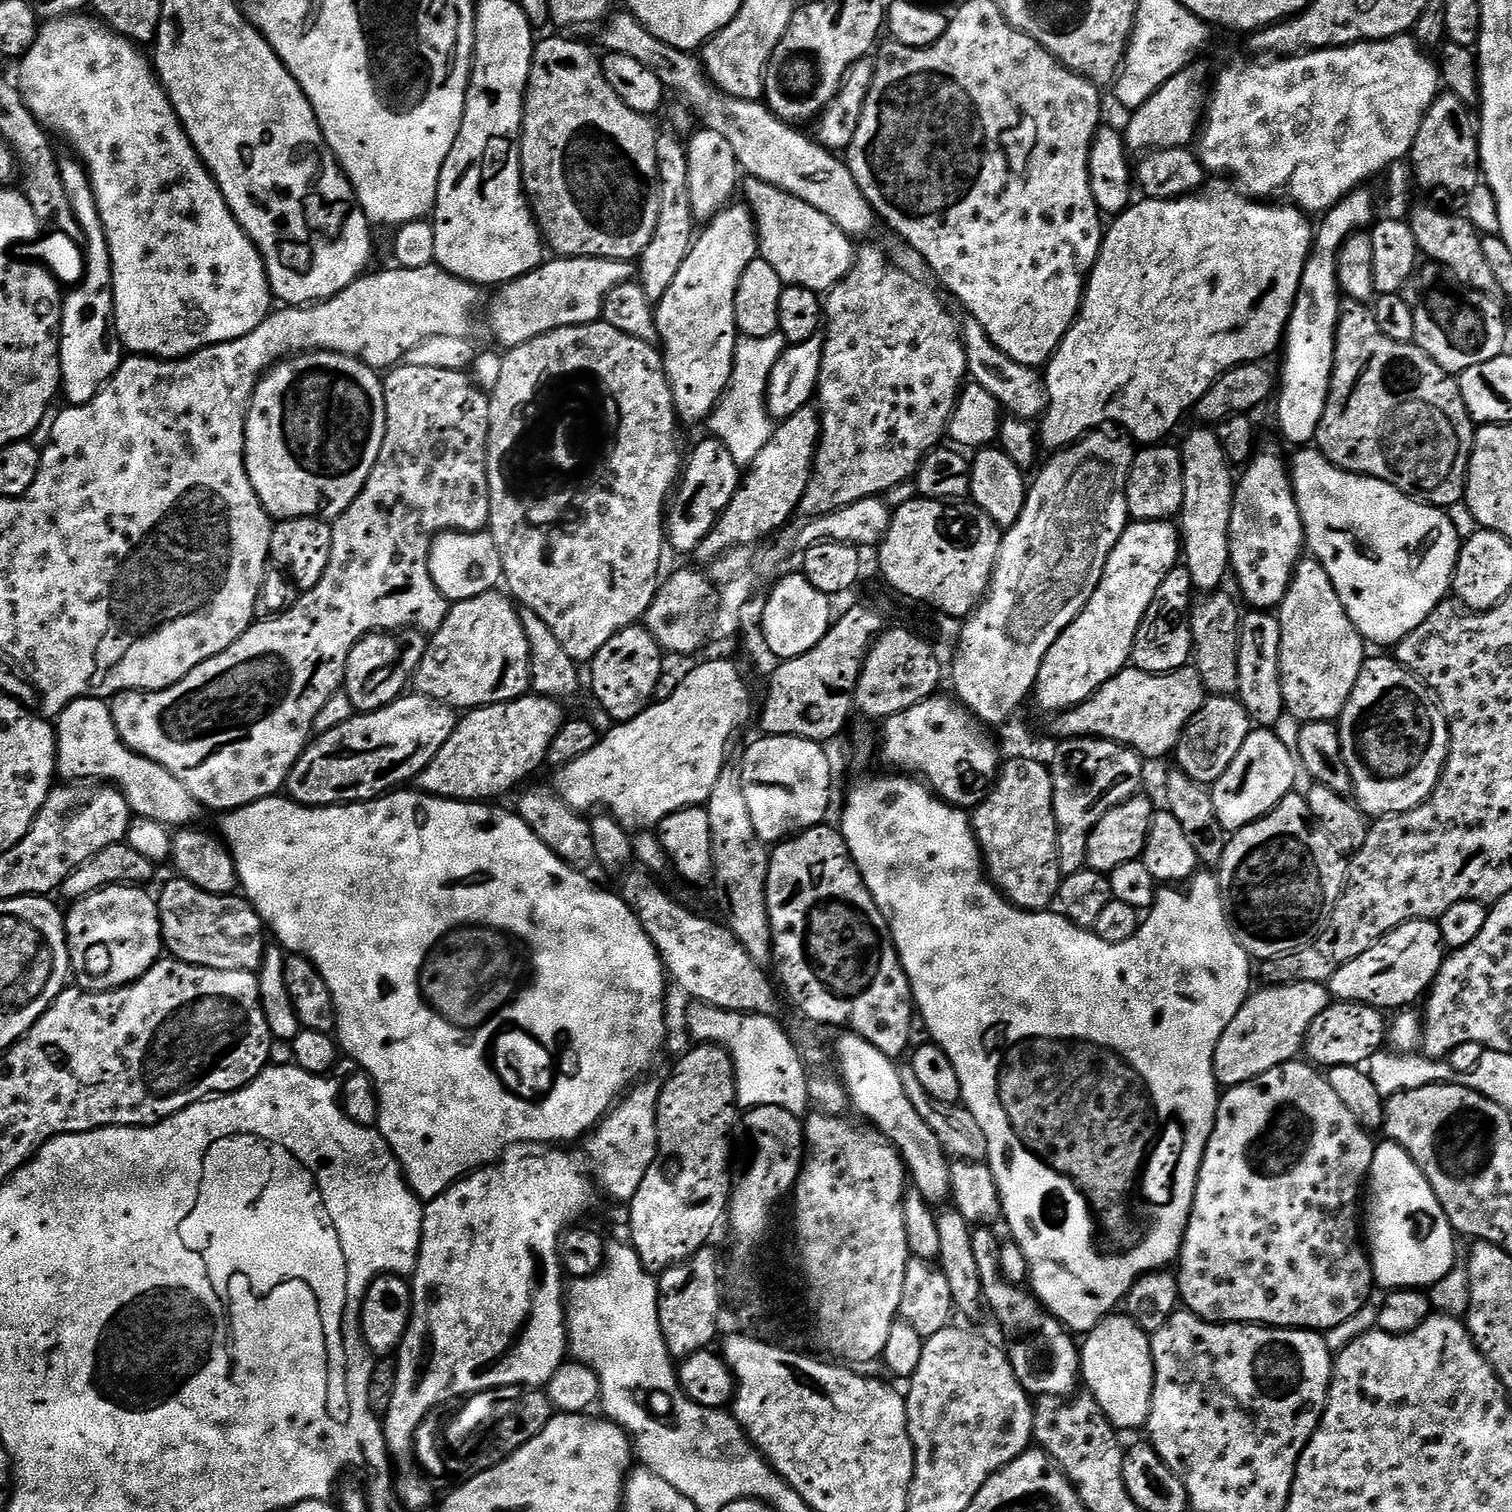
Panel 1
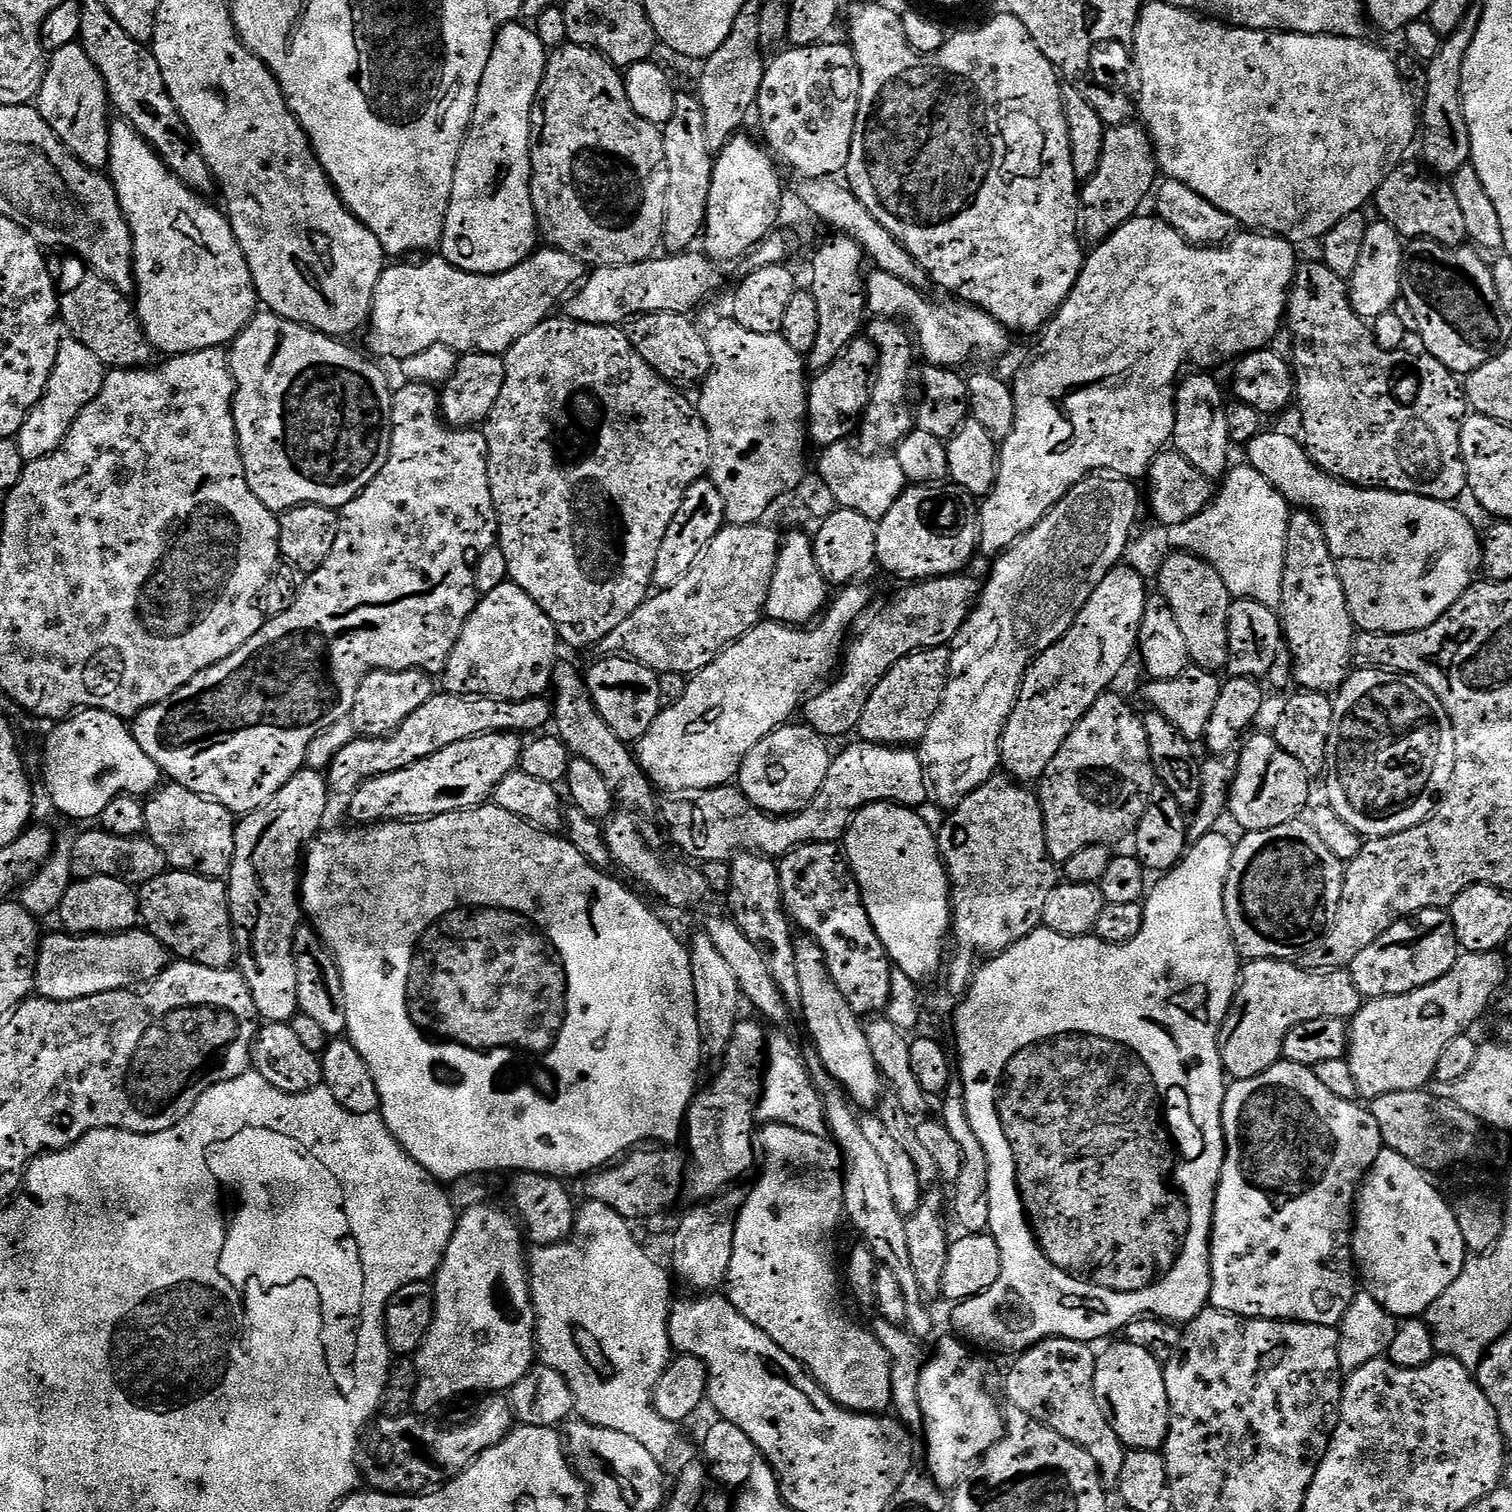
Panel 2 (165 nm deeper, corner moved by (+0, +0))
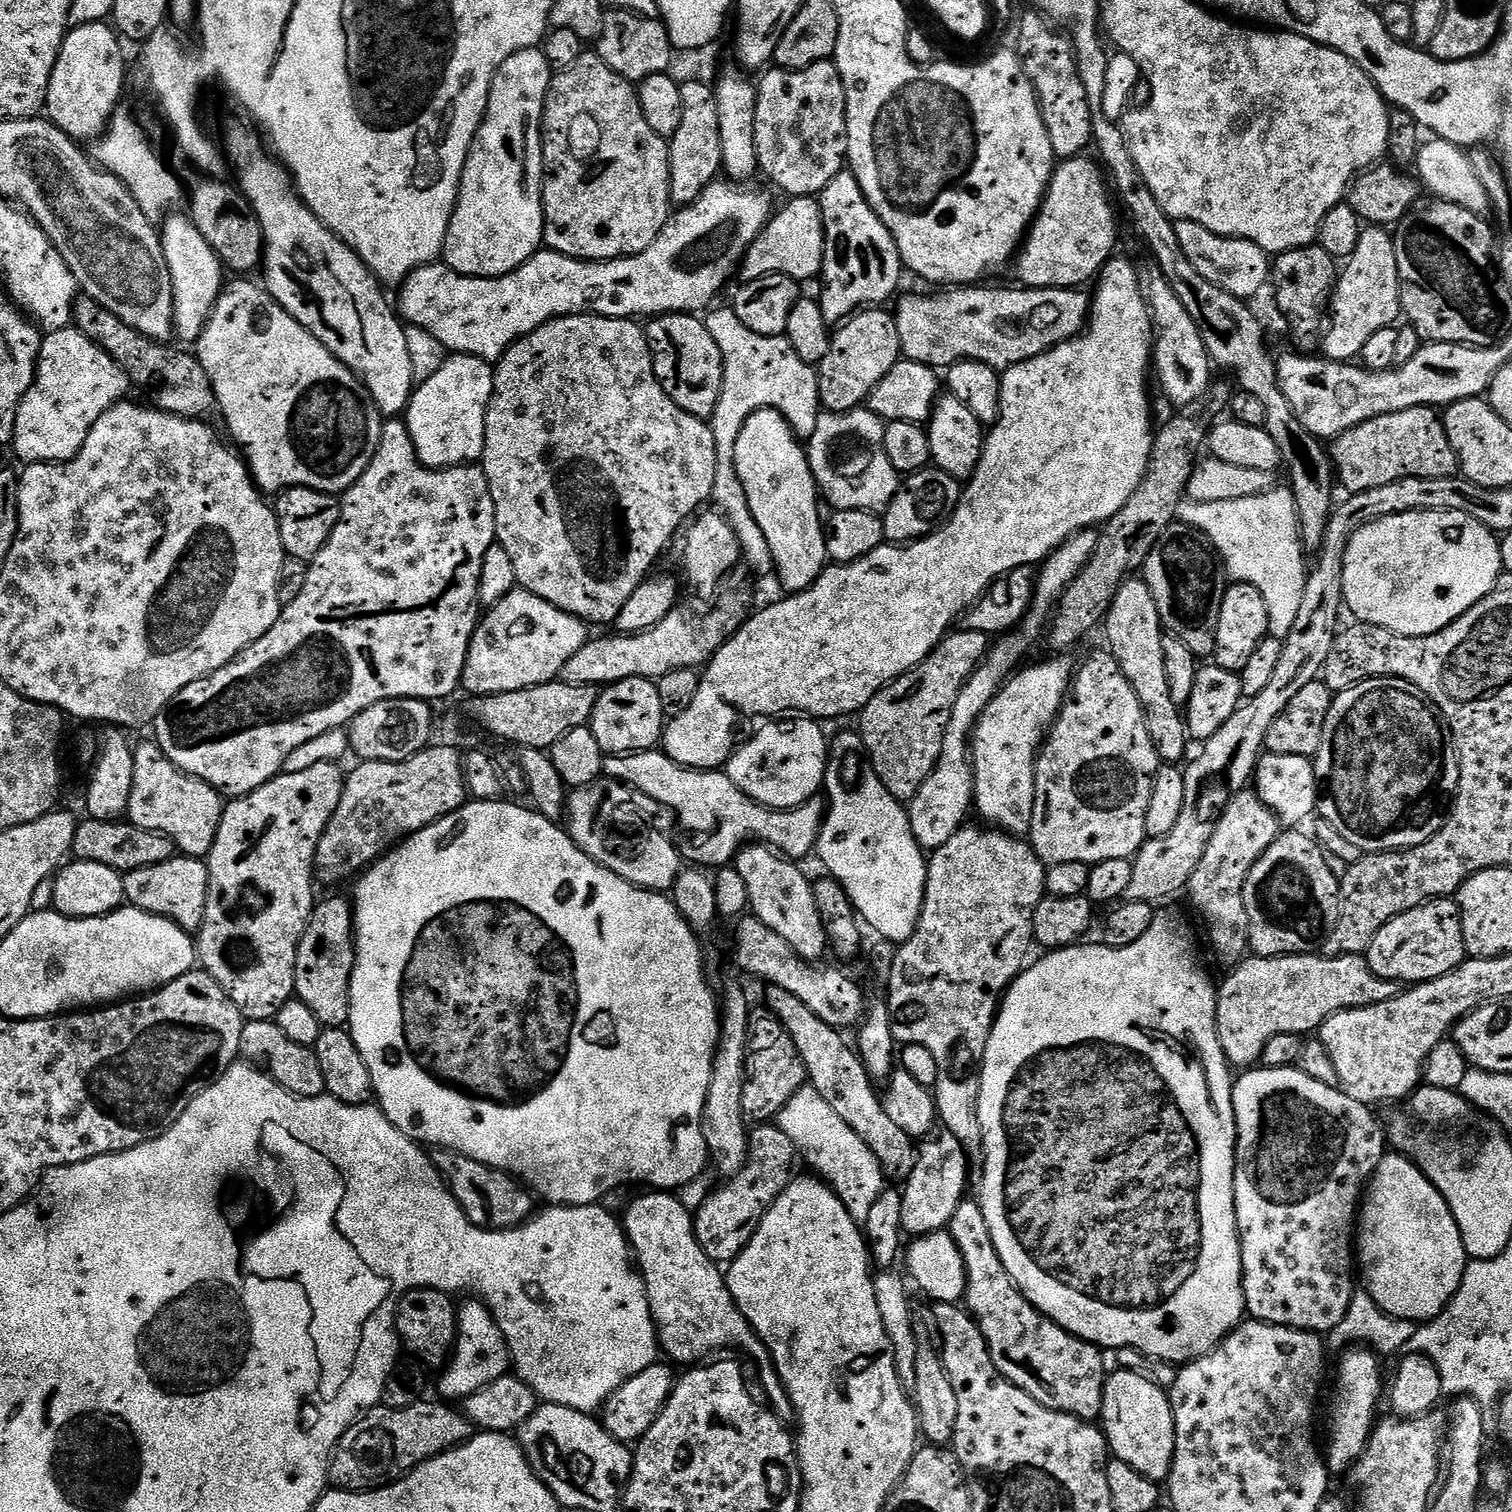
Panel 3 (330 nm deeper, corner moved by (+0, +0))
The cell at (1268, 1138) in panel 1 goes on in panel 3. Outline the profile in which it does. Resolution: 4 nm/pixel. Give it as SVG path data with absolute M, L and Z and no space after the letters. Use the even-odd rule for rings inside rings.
M1253 1067L1235 1077L1232 1086L1232 1105L1236 1119L1236 1169L1234 1170L1234 1202L1236 1203L1236 1229L1240 1231L1242 1274L1244 1275L1244 1307L1247 1315L1263 1324L1281 1324L1283 1328L1303 1328L1306 1332L1328 1334L1345 1318L1354 1293L1354 1229L1358 1224L1358 1209L1362 1193L1376 1173L1376 1167L1386 1155L1386 1132L1380 1129L1371 1107L1350 1098L1339 1088L1314 1082L1299 1067Z

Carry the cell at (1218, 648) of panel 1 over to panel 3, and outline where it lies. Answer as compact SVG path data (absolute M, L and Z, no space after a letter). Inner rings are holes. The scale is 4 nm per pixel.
M1173 522L1150 550L1142 578L1150 586L1150 594L1154 594L1165 633L1186 642L1197 658L1211 657L1218 642L1218 614L1222 610L1226 573L1206 533Z

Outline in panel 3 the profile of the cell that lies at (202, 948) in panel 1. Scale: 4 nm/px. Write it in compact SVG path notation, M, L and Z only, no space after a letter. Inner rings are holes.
M177 854L158 866L123 873L123 877L124 898L131 907L173 920L189 934L199 933L206 914L208 893L208 865L203 859Z

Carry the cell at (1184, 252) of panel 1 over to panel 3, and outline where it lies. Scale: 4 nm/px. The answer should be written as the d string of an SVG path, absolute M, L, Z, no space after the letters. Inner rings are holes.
M1113 258L1108 261L1100 270L1098 279L1095 281L1094 287L1096 287L1096 296L1094 292L1094 301L1090 308L1090 315L1088 318L1087 325L1083 332L1079 335L1072 337L1072 339L1062 342L1057 348L1052 348L1048 352L1043 352L1040 356L1030 358L1026 362L1021 364L1013 364L1011 368L1007 369L1000 377L1000 416L997 418L995 424L991 425L990 431L987 433L984 441L984 449L980 455L980 461L978 466L972 472L970 479L963 485L960 501L956 504L956 507L952 509L950 515L937 527L935 530L928 533L926 536L920 537L918 540L910 540L907 542L885 542L880 545L879 548L875 548L870 554L866 554L862 558L852 561L851 564L838 564L833 563L831 566L825 567L824 571L820 573L820 577L812 583L804 592L794 592L785 595L785 600L780 600L777 604L772 604L769 608L764 608L761 612L753 611L749 615L748 619L740 625L739 631L736 632L735 636L729 636L728 641L722 645L720 649L712 654L711 660L708 661L706 667L703 669L702 675L699 677L700 685L698 686L697 694L694 695L694 702L691 702L690 706L686 710L682 711L682 714L671 717L665 723L664 735L662 737L662 751L667 754L674 762L678 762L682 766L687 768L703 768L705 770L720 770L727 765L728 760L732 757L734 749L737 747L738 739L736 740L736 727L740 724L740 716L764 716L760 718L776 718L781 714L803 714L808 718L815 718L817 721L825 722L824 720L832 720L835 716L848 716L851 714L859 714L862 709L870 702L870 698L874 698L874 694L878 694L885 688L891 680L898 679L902 674L906 674L911 668L916 668L921 664L931 652L934 652L938 645L944 641L945 636L949 632L953 631L954 625L952 624L961 619L964 613L988 591L988 587L992 584L993 580L997 578L1003 578L1007 572L1014 570L1015 568L1023 568L1025 566L1036 566L1041 562L1048 559L1048 556L1055 548L1060 547L1066 540L1073 535L1073 533L1091 527L1100 526L1108 521L1114 514L1118 514L1118 510L1122 510L1122 506L1126 506L1126 502L1130 498L1130 494L1134 494L1134 490L1138 490L1138 486L1142 482L1142 478L1146 474L1148 469L1148 459L1150 458L1150 450L1152 449L1152 437L1154 435L1154 423L1152 424L1152 404L1148 401L1148 376L1150 380L1150 369L1154 364L1154 325L1152 322L1152 313L1148 307L1146 299L1145 289L1140 289L1140 276L1136 273L1136 268L1128 260L1119 260L1119 258Z

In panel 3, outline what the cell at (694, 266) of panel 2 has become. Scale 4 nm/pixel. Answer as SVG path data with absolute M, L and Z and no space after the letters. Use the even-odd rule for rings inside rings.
M793 196L787 201L784 209L777 211L769 220L767 226L758 234L758 238L748 247L748 253L740 261L738 276L741 281L747 282L754 278L762 278L766 274L786 274L797 282L805 282L819 277L822 258L824 257L824 219L820 202L816 196Z

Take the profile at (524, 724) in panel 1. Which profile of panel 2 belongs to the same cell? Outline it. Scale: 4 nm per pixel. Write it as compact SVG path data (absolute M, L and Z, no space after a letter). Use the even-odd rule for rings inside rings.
M491 732L466 738L462 742L454 742L454 746L446 746L446 750L438 750L402 770L394 770L390 774L370 778L362 782L362 786L358 786L358 790L353 792L347 801L353 825L371 826L385 822L407 822L417 818L441 816L447 812L461 812L467 808L479 808L480 805L491 801L498 782L502 782L506 774L519 769L521 747L522 740L517 733Z

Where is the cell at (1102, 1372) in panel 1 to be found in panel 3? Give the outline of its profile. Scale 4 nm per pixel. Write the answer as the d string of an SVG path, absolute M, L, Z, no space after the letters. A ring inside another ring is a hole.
M1116 1370L1104 1381L1104 1401L1100 1411L1102 1431L1115 1459L1134 1466L1138 1474L1157 1482L1167 1481L1176 1449L1174 1414L1169 1393L1142 1374Z

